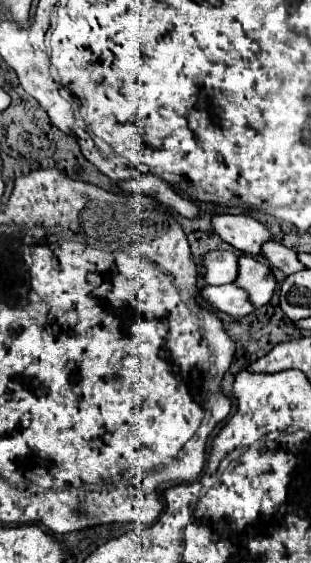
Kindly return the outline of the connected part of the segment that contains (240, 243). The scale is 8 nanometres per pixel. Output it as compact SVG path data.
M215 215L213 227L225 243L251 255L261 255L261 247L275 239L263 223L249 215Z

